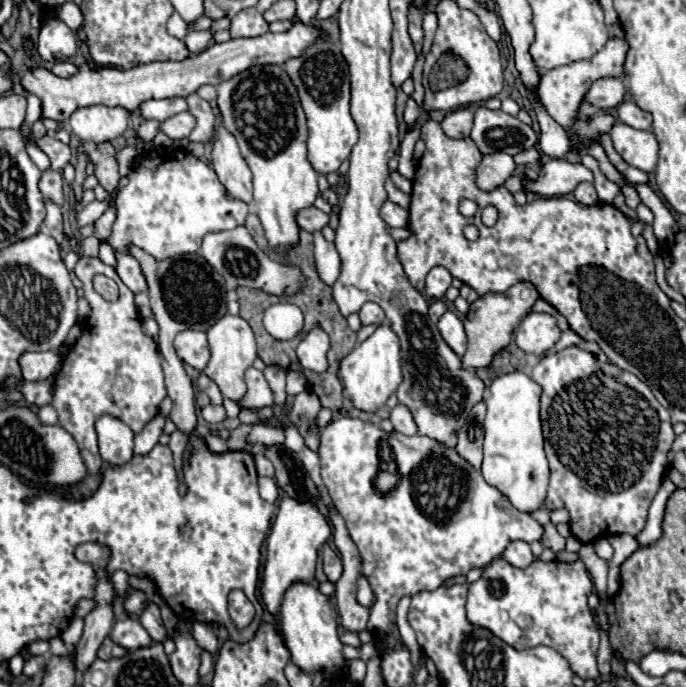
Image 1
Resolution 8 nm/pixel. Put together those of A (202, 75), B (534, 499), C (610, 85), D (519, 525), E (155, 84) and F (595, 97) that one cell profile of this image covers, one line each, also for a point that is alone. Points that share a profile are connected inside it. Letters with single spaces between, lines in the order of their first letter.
A E
B
C F
D

